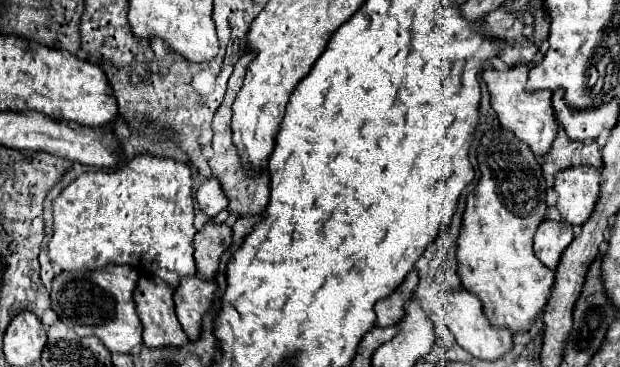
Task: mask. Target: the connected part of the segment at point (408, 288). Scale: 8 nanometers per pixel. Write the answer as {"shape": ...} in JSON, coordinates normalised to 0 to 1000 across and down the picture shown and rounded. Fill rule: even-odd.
{"shape":[[[668,730],[623,817],[613,817],[606,828],[603,839],[610,861],[606,888],[635,888],[639,877],[645,877],[645,866],[652,861],[652,834],[665,812],[671,774],[674,774],[674,736]]]}

